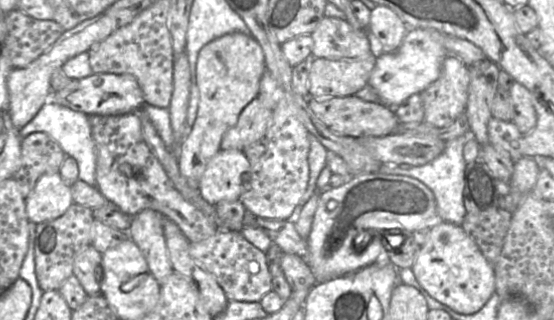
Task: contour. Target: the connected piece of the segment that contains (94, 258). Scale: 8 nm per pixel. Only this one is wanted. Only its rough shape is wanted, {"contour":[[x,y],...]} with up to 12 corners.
{"contour":[[87,246],[73,275],[87,296],[101,294],[102,254]]}

